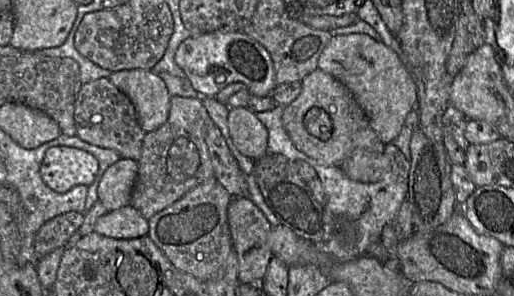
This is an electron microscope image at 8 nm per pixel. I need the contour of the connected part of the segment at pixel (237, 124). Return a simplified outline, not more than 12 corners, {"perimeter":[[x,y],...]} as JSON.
{"perimeter":[[246,107],[228,113],[229,136],[253,161],[268,154],[268,130]]}

